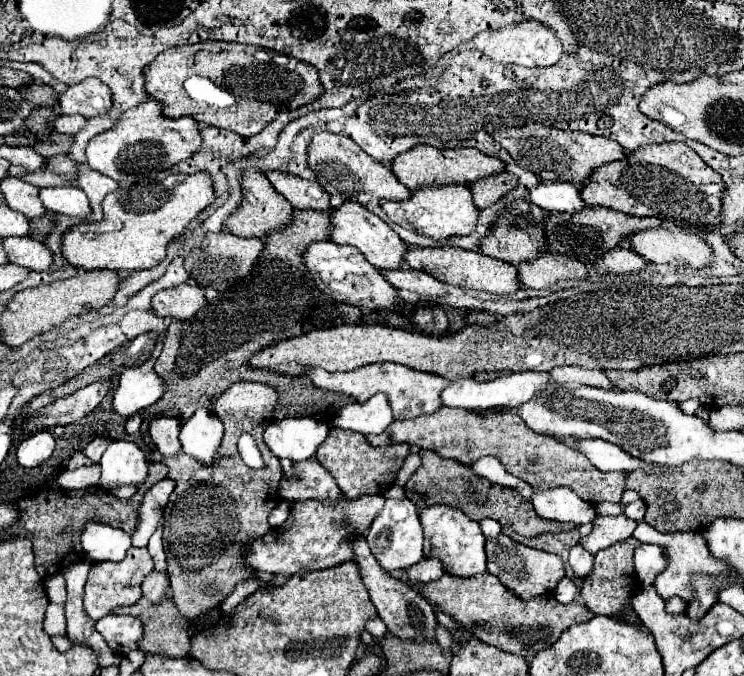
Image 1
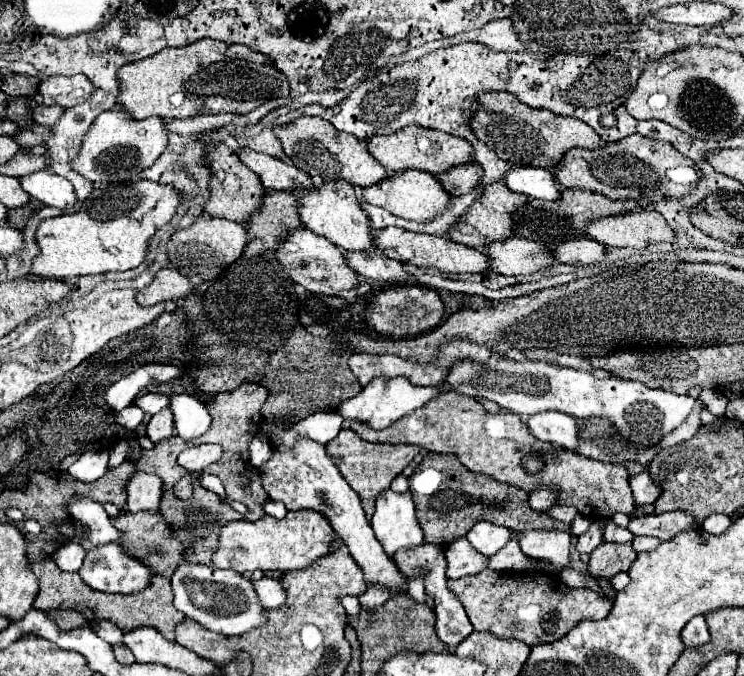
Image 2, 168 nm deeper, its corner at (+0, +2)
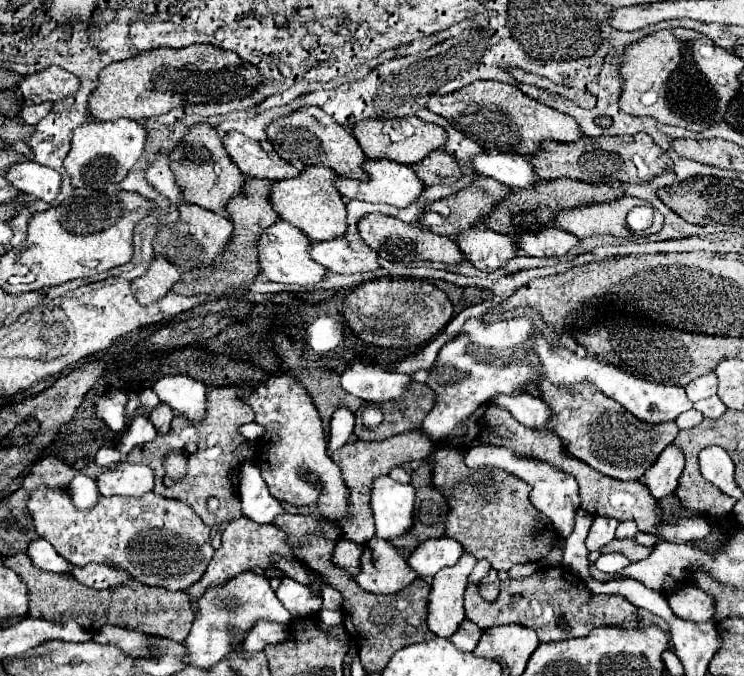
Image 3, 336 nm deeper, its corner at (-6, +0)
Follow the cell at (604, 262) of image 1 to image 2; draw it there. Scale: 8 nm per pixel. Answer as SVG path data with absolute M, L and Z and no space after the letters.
M569 240L555 248L557 262L565 262L571 266L593 266L597 262L603 262L609 248L595 242L595 240Z

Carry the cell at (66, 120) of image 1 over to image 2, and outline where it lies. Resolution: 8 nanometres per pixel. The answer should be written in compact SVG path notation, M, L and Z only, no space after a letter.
M39 106L33 110L33 118L37 124L53 126L53 122L57 122L57 118L61 118L63 112L65 112L63 106Z

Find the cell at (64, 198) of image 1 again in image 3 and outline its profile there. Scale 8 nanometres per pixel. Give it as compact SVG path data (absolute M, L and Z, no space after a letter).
M25 160L11 164L5 172L7 182L11 182L17 190L31 194L35 198L41 198L45 202L53 202L59 194L61 176L53 168L41 166L35 160Z

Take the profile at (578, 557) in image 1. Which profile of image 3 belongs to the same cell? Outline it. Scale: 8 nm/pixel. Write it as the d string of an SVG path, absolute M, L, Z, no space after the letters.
M595 516L589 536L587 536L587 548L591 552L601 550L605 544L609 544L615 538L615 528L619 526L619 522L615 518L607 518L607 516Z

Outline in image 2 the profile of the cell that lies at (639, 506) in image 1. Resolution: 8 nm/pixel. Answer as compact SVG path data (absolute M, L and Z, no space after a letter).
M647 470L631 480L631 490L633 490L633 500L635 500L637 506L653 504L653 502L659 498L659 492L661 492L661 490L653 484L653 480L649 478L649 472L647 472Z

